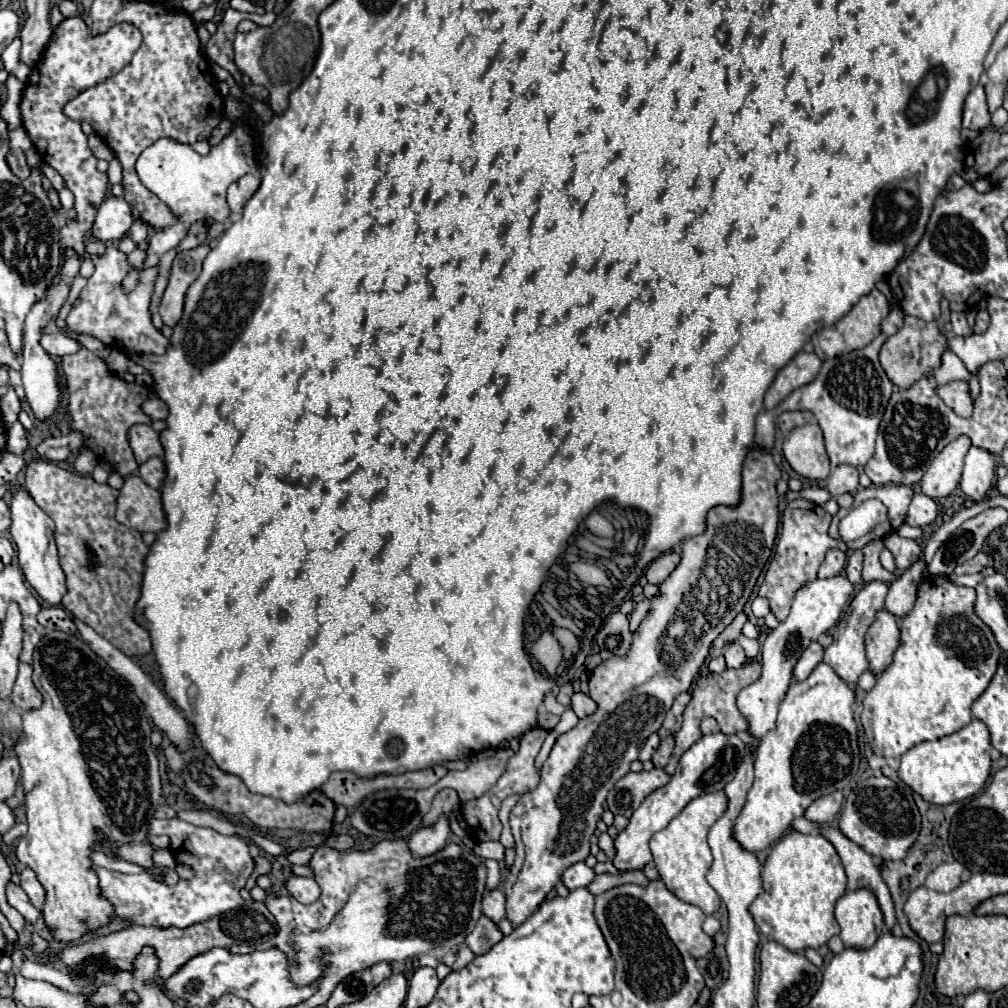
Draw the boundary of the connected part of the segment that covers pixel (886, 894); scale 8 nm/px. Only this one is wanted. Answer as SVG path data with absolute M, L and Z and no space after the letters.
M820 826L818 832L828 838L828 842L836 848L840 860L842 860L842 866L846 870L846 876L848 876L848 888L850 890L856 890L856 888L870 888L878 902L880 902L880 908L884 912L884 920L886 920L886 926L892 930L892 926L896 924L896 914L894 914L894 904L892 904L892 898L890 898L890 890L888 886L884 884L884 880L880 878L880 870L872 864L872 856L866 854L860 846L856 846L852 840L848 840L838 828L834 826Z

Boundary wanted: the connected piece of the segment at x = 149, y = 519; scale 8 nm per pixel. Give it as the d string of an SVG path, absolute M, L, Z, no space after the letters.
M126 476L124 486L120 488L118 496L118 510L116 520L128 528L134 528L138 532L160 532L166 528L166 516L162 510L162 498L160 492L144 484L138 476Z

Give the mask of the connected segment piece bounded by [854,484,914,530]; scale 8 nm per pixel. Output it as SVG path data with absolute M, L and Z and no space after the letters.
M888 484L888 486L874 486L874 488L860 488L854 494L854 502L862 502L866 498L878 498L886 504L888 514L894 518L894 530L904 522L910 500L912 500L914 490L910 486L896 486L896 484Z

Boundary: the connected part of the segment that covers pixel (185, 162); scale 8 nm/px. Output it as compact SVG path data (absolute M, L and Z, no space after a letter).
M234 126L232 132L222 138L220 144L212 146L212 150L206 156L200 156L188 144L180 144L180 142L164 138L142 152L142 156L136 162L136 172L142 184L148 190L152 190L174 212L176 224L164 230L158 230L150 238L144 264L128 272L128 276L122 282L124 292L132 292L132 288L136 288L140 282L140 272L144 268L156 266L160 256L176 248L186 238L188 228L194 222L214 220L224 224L230 218L230 210L226 204L226 188L248 172L254 172L254 174L260 172L260 142L256 140L256 134L248 126Z

